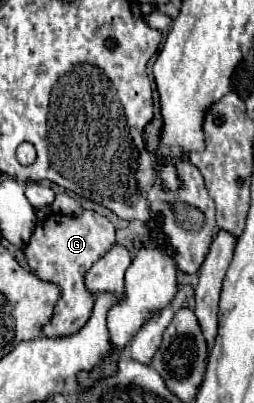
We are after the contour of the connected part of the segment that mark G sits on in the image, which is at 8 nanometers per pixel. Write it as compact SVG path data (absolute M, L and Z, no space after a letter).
M85 210L81 216L49 214L41 226L37 224L31 240L23 248L25 260L41 280L51 280L59 286L61 296L55 306L53 318L43 326L43 336L61 338L79 332L93 310L93 294L85 288L85 272L115 244L115 226L99 212Z

